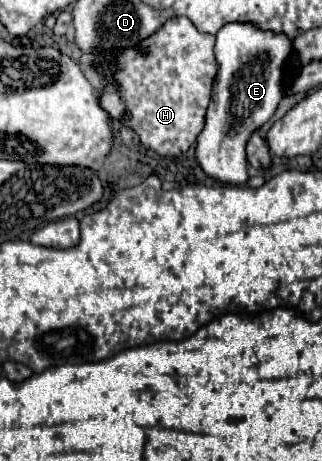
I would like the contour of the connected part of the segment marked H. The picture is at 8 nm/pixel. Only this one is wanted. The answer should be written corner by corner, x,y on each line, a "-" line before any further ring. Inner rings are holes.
174,16
162,24
152,36
144,38
138,46
122,48
118,50
108,64
96,66
100,82
102,82
102,94
100,94
100,106
114,118
120,120
126,128
138,134
140,142
162,154
162,156
180,156
184,154
198,138
198,134
204,128
204,116
210,102
212,92
212,80
216,78
216,58
214,58
214,36
202,34
196,30
196,26
184,18
-
124,114
130,114
130,118
124,118

